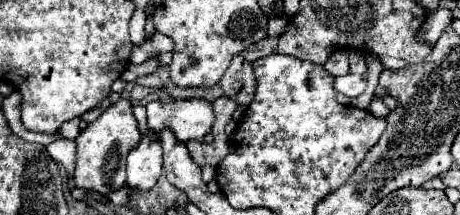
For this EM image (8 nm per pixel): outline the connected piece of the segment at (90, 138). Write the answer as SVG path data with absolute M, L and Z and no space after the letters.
M119 100L103 110L103 114L91 122L77 136L77 168L75 168L75 184L83 190L95 190L99 194L109 194L125 186L125 170L123 162L127 154L139 144L139 128L133 116L133 104L129 100Z

